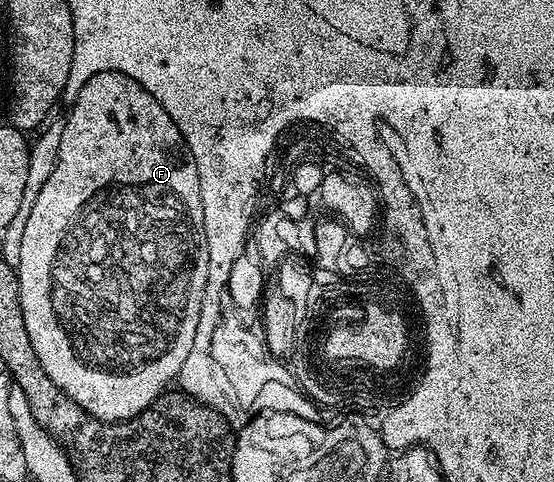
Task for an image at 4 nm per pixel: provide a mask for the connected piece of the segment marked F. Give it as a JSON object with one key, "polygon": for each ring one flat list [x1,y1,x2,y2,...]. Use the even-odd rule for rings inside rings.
{"polygon":[[116,70,97,72,92,78,85,80,81,92,77,92,77,96,70,106,71,111,65,114,64,132,61,137,60,152,57,154,56,167,53,168,53,172,49,173,48,180,42,185,41,192,38,193,37,200,33,203,33,210,29,215,29,220,26,221,25,236,22,237,21,258,17,267,19,291,21,292,21,312,25,316,25,332,29,332,33,352,37,352,37,360,41,360,41,368,45,368,45,376,49,376,49,380,53,380,53,384,57,384,57,388,64,390,70,398,77,400,77,404,81,404,81,408,85,408,85,412,97,416,103,422,125,422,129,418,136,418,145,408,149,408,149,404,157,401,170,387,167,385,170,382,172,385,178,379,181,364,185,364,185,355,189,352,189,348,193,348,193,336,197,333,197,320,201,316,201,296,205,292,205,280,207,279,207,245,205,244,205,220,201,208,201,184,197,176,197,164,189,152,186,140,183,139,183,133,177,128,177,124,173,124,173,120,169,120,169,112,165,112,165,108,161,108,161,104,157,100,153,100,153,96,149,96,149,92,145,92,145,88,141,88,141,84,137,84,137,80]]}

